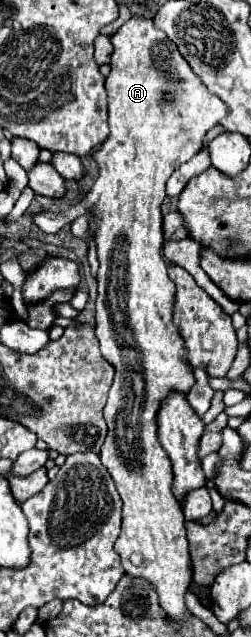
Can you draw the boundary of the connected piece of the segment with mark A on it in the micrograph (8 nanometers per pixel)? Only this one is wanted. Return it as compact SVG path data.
M134 16L120 26L116 34L110 36L114 46L110 58L110 74L104 80L108 92L108 116L110 116L110 136L94 154L100 166L100 176L96 178L92 190L78 204L54 214L38 212L32 214L34 224L44 232L54 234L64 224L70 224L76 216L94 214L98 226L94 232L96 252L98 252L98 298L96 298L96 338L100 342L100 352L108 360L116 374L112 390L104 406L104 420L108 424L108 436L102 444L100 458L108 468L116 490L122 498L122 532L114 544L114 550L122 558L122 566L130 576L142 576L156 588L160 596L160 606L170 618L184 618L188 608L184 604L184 594L190 588L190 552L184 528L184 512L176 498L172 496L172 464L168 454L158 442L156 414L170 392L188 394L194 386L194 374L188 366L188 352L176 324L172 322L174 308L174 282L168 278L166 262L160 254L164 234L162 234L162 214L160 204L164 200L166 180L172 176L180 164L188 162L202 148L204 134L216 126L226 114L226 104L208 92L200 78L188 68L188 62L180 56L176 44L154 26L152 20Z

